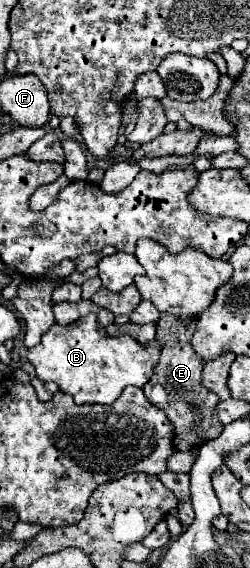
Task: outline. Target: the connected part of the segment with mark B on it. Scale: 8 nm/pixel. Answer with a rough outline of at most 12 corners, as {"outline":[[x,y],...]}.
{"outline":[[96,314],[54,324],[28,350],[76,404],[144,386],[158,344],[108,336]]}

